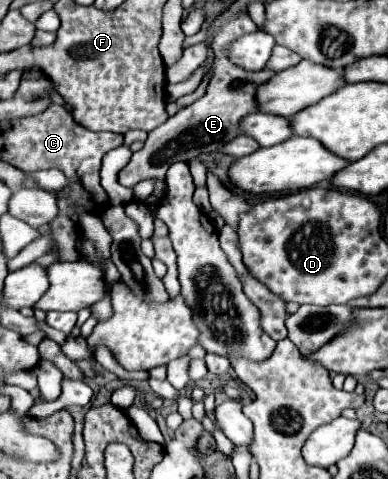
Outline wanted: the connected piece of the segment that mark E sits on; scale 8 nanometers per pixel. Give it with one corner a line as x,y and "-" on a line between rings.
215,59
213,77
209,81
207,93
191,103
189,107
181,109
177,115
169,117
163,125
149,131
149,137
141,151
133,153
131,161
119,171
119,183
123,187
135,187
143,179
163,179
169,165
175,161
187,161
199,157
203,153
219,151
227,141
241,135
241,119
249,113
257,111
257,87
267,83
275,71
261,69
261,71
245,71
233,65
229,59
219,61

